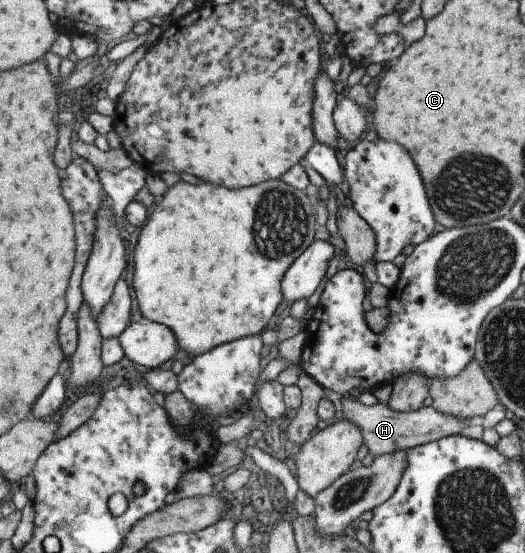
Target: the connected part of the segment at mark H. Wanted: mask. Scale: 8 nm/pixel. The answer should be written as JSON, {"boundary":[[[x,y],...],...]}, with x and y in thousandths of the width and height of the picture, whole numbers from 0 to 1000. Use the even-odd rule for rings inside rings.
{"boundary":[[[653,712],[648,722],[651,756],[672,763],[686,776],[691,799],[705,825],[749,819],[752,814],[777,814],[851,788],[867,788],[886,772],[893,772],[916,758],[876,756],[874,752],[846,749],[834,745],[823,732],[804,732],[790,743],[754,745],[730,732],[730,725],[710,734],[693,734],[682,725],[667,725],[655,716],[661,714]]]}

